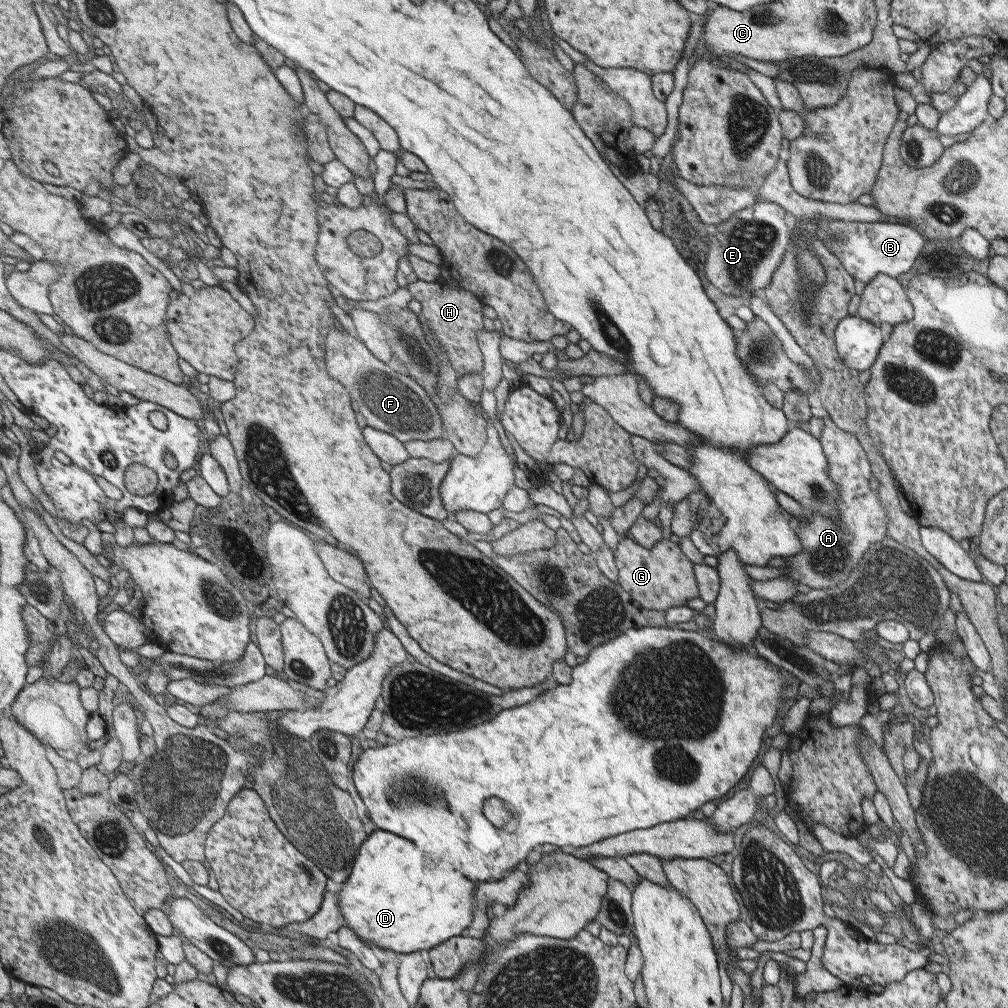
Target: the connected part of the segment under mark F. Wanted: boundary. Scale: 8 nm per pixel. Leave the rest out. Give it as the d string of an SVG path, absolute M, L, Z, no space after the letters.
M331 327L327 336L327 372L351 388L357 412L367 420L367 426L389 432L397 440L424 440L441 437L442 421L434 402L417 380L395 372L391 364L379 361L358 338L347 330Z

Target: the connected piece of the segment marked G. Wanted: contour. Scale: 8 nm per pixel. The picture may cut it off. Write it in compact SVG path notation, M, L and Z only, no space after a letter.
M629 536L618 538L613 562L617 570L617 584L622 591L641 607L664 611L671 607L681 607L686 601L697 597L697 588L691 572L691 562L683 556L683 551L669 539L659 539L651 548L643 547Z

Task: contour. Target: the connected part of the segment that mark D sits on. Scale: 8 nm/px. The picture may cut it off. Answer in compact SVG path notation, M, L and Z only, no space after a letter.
M370 827L370 830L371 833L362 841L358 854L351 863L349 879L342 884L339 891L339 908L345 916L347 927L355 932L357 938L361 938L361 942L375 944L379 948L397 953L427 951L461 934L461 930L471 922L473 882L463 878L459 872L435 876L433 868L427 868L423 852L417 850L409 840L374 827Z

